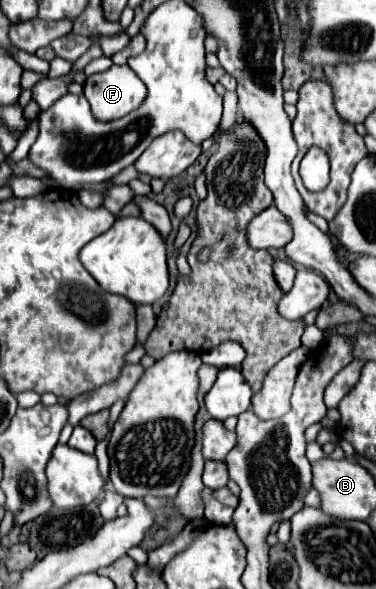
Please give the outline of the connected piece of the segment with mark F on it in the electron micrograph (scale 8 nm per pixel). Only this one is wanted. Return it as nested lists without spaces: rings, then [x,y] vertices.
[[[114,64],[106,72],[86,78],[84,96],[96,120],[112,122],[134,112],[144,102],[146,86],[128,64]]]

